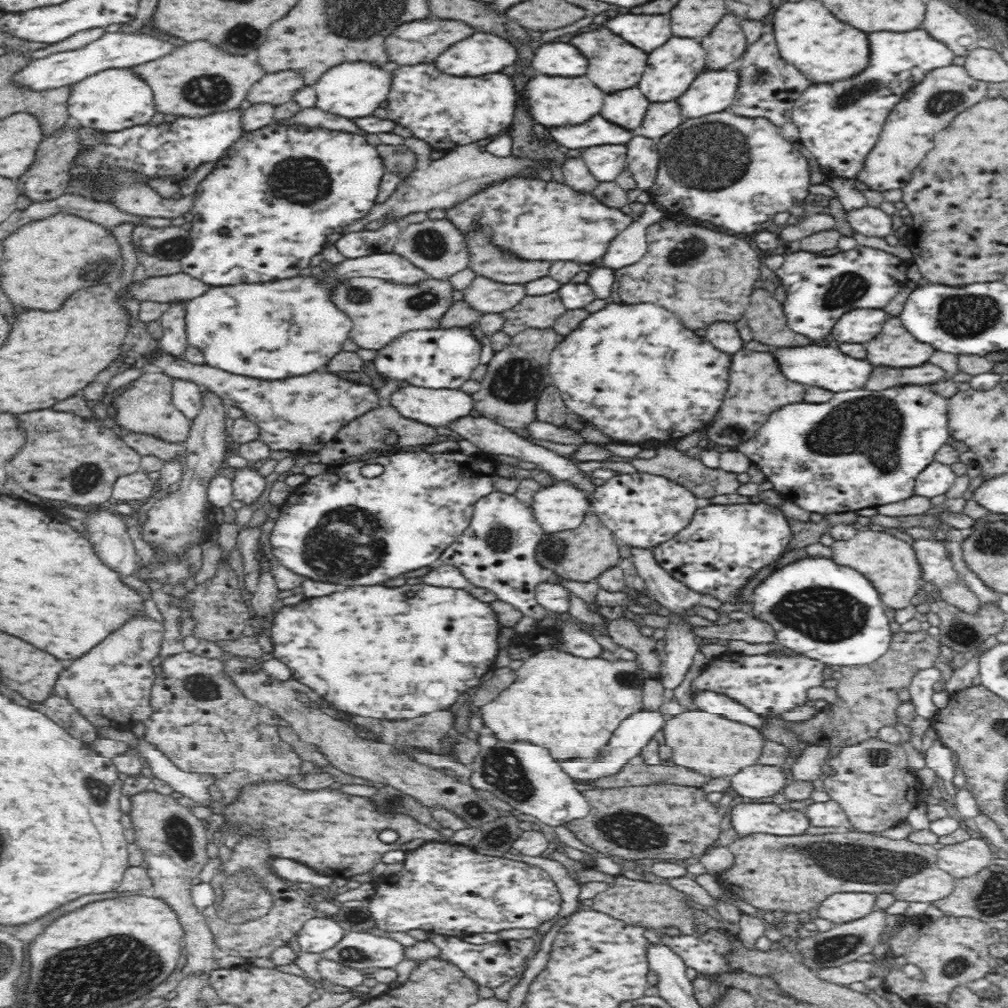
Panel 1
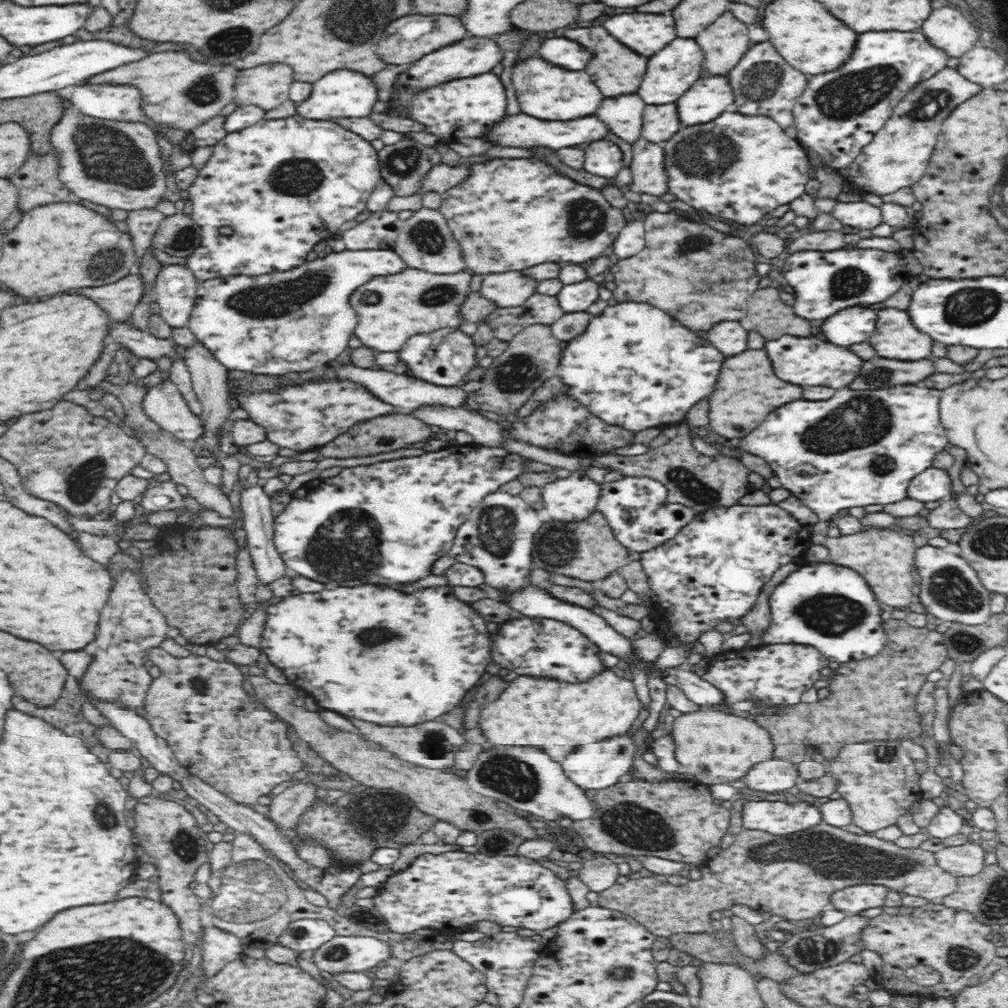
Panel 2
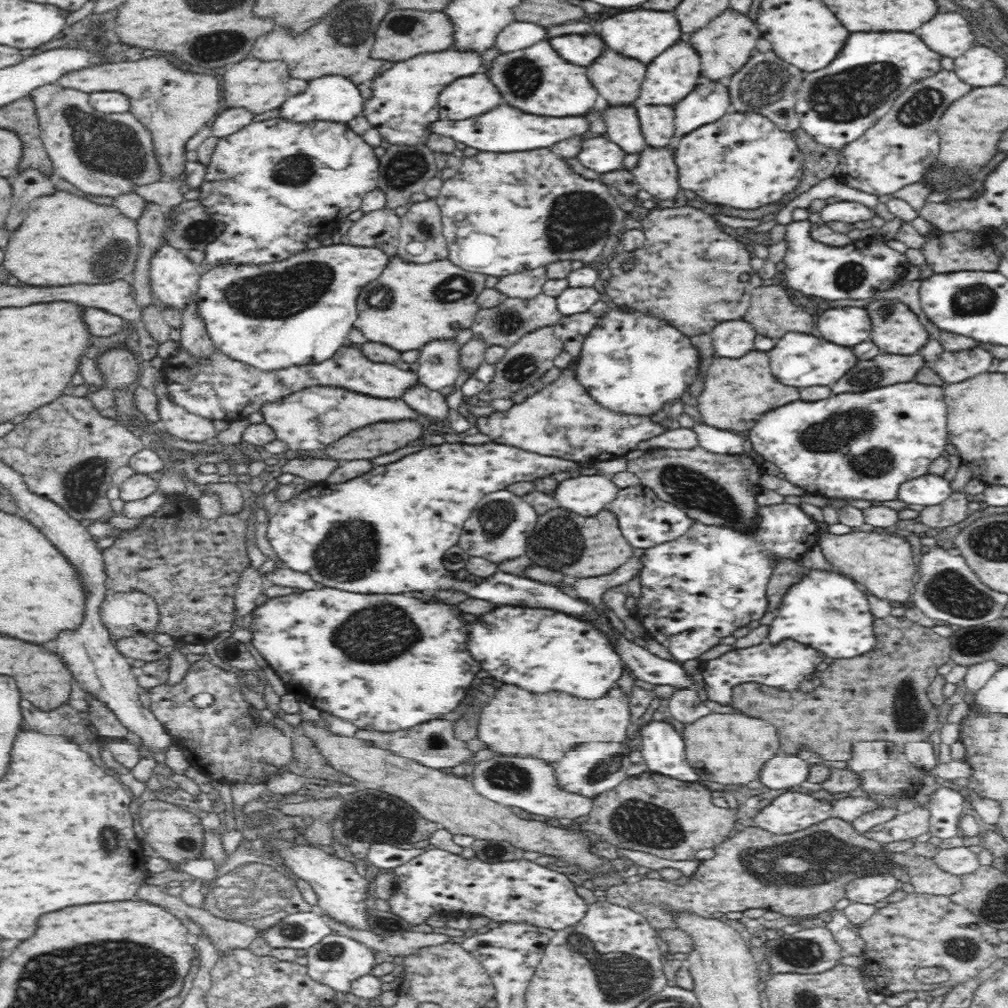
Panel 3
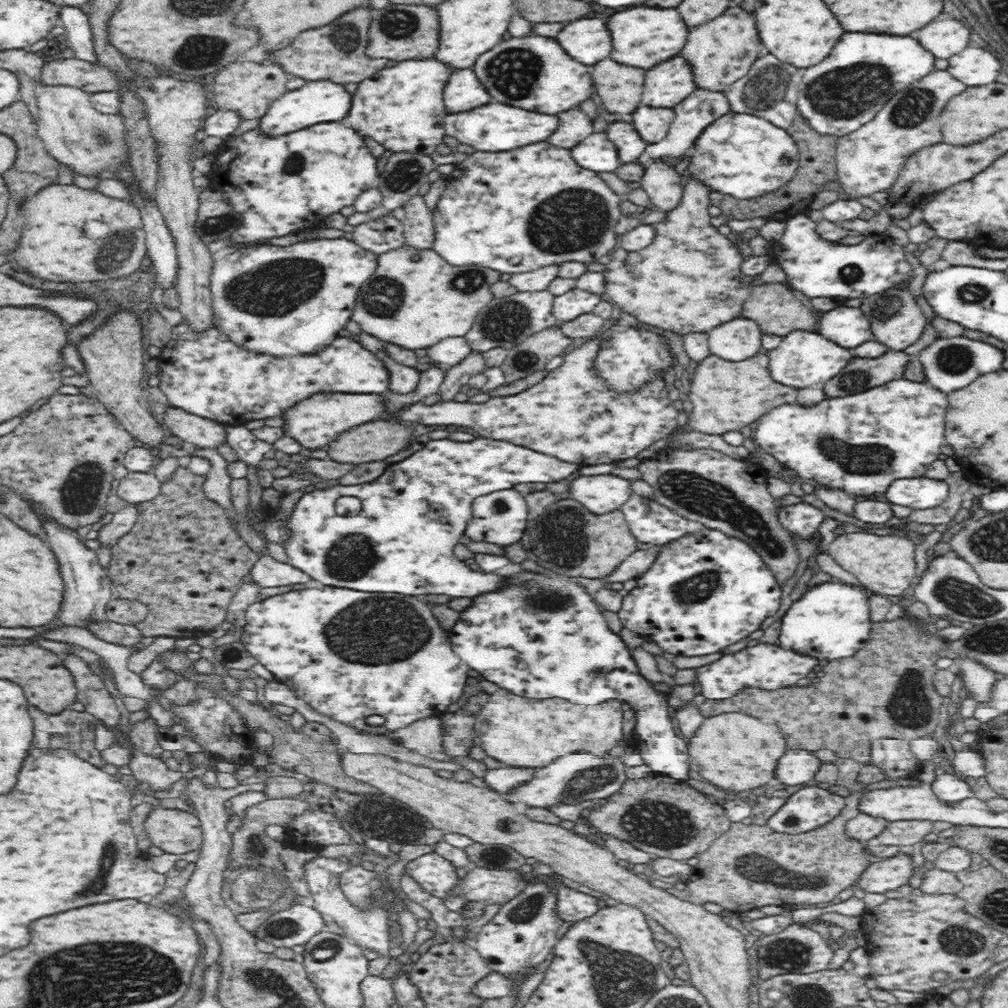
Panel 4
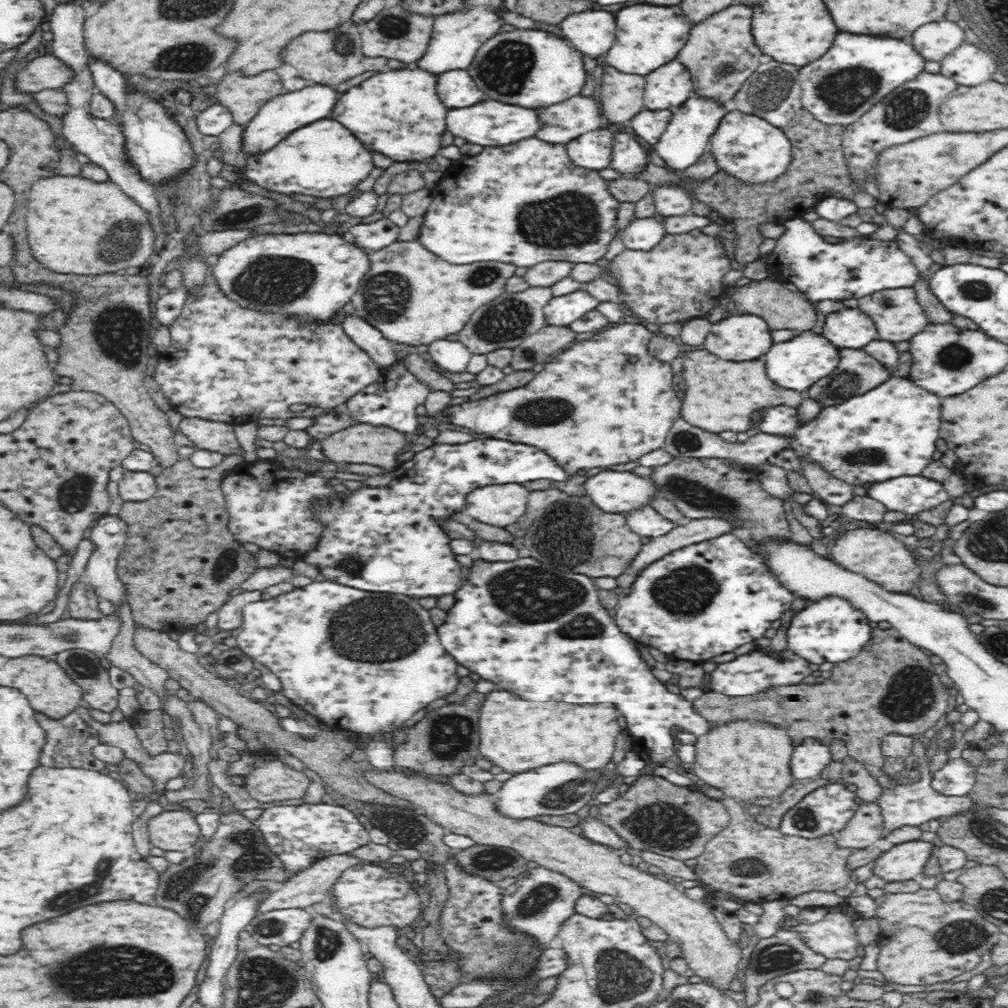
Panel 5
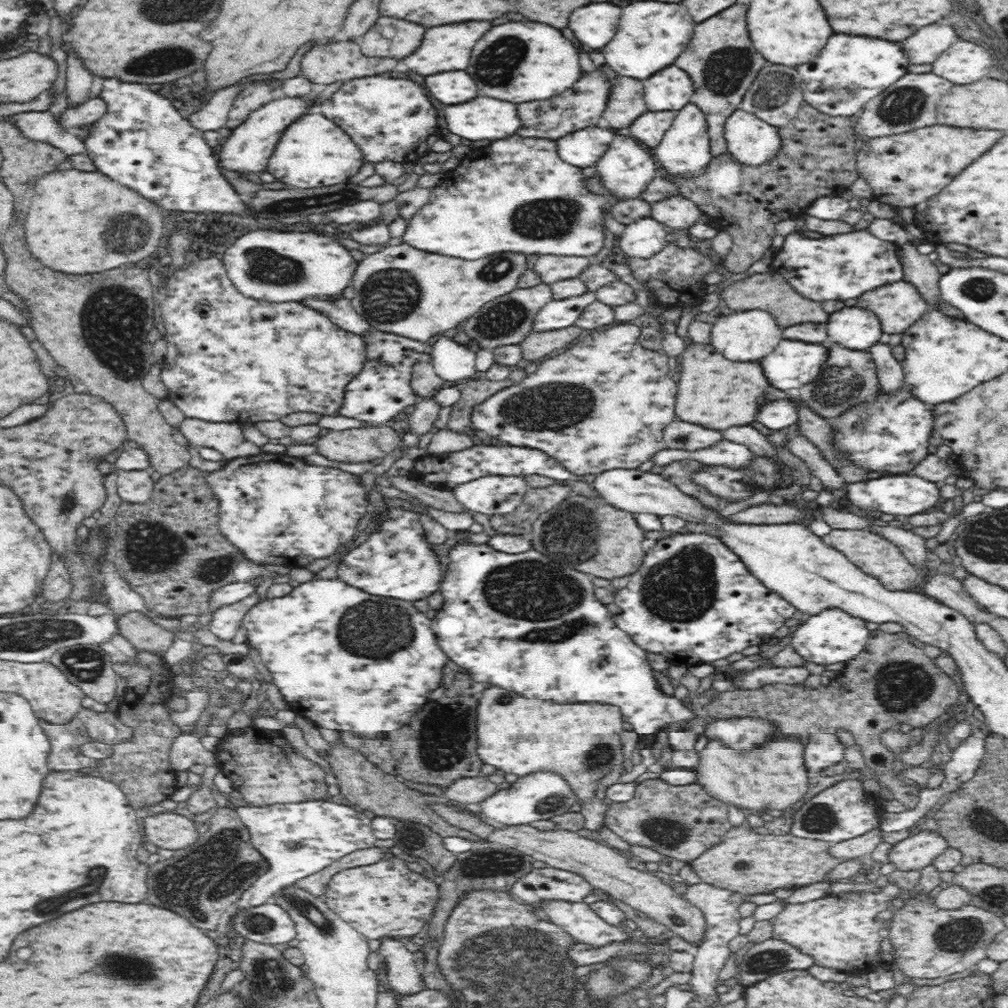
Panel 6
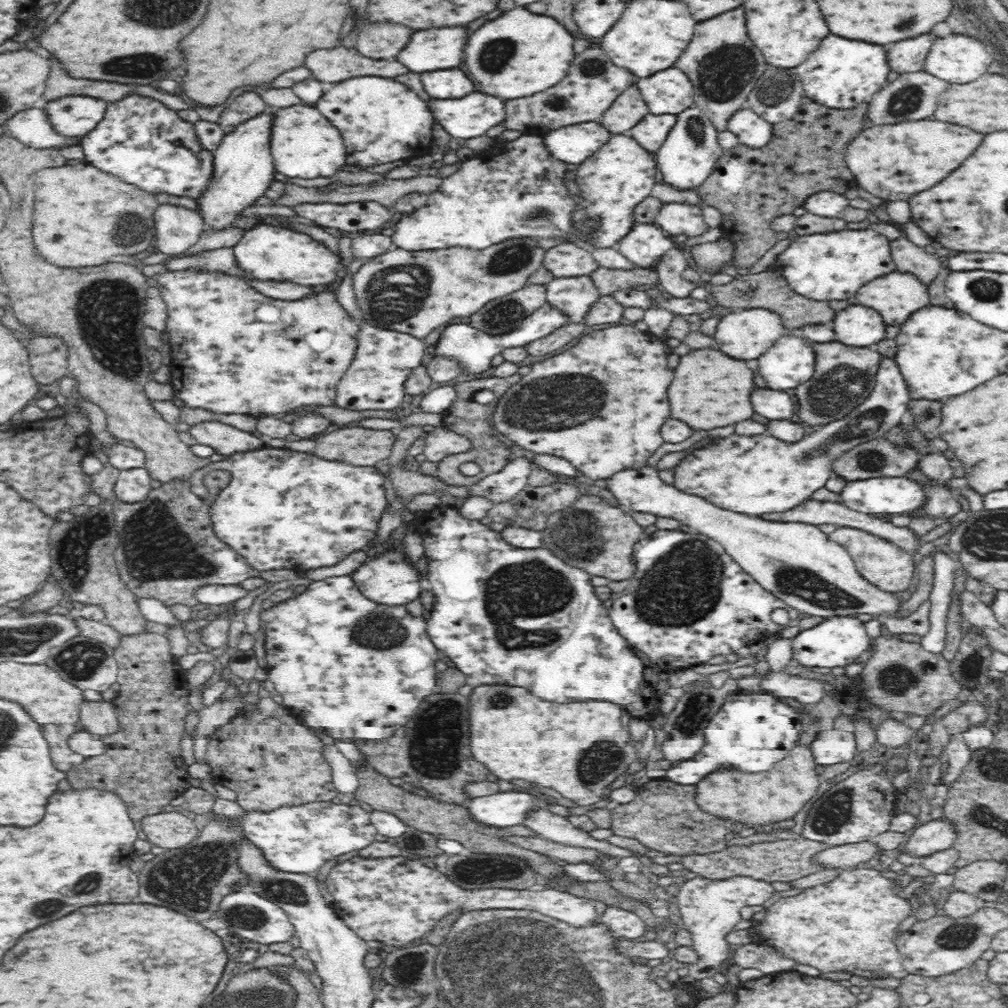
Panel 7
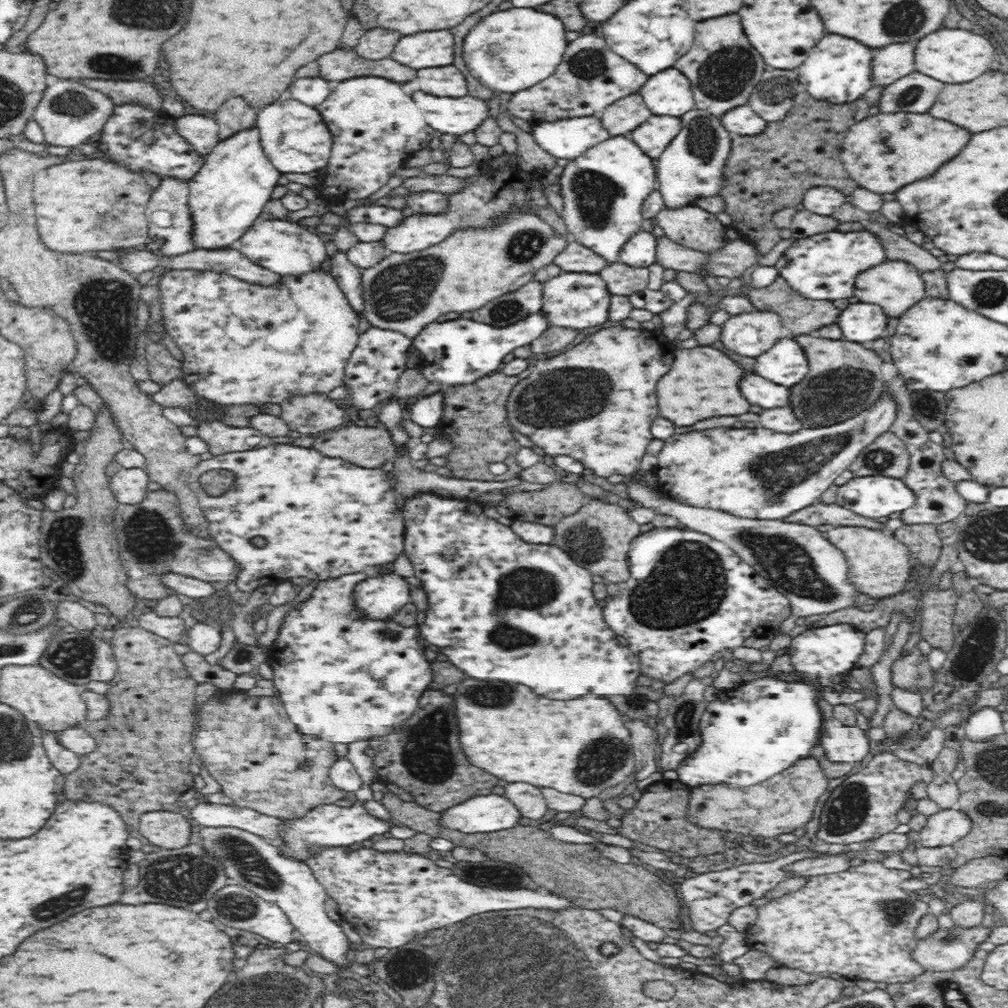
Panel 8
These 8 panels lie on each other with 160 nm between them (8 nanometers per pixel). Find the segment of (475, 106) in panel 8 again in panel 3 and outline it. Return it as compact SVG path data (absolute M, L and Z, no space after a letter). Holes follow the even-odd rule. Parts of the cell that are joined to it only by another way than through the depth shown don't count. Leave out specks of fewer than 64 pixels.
M500 106L484 116L476 116L476 120L460 120L460 124L448 124L446 120L438 120L430 126L431 131L442 136L450 136L455 142L463 142L479 152L512 152L512 150L534 150L534 148L550 148L558 140L570 138L574 134L584 134L588 130L588 120L582 116L568 118L552 118L552 116L532 116L520 112L512 106Z

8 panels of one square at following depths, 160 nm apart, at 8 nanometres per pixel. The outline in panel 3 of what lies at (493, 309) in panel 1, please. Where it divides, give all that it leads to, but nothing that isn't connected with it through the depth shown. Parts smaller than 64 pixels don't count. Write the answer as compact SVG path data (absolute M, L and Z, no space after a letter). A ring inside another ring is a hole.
M536 268L536 270L517 272L504 276L504 278L500 277L500 281L495 288L503 292L508 298L528 300L528 298L543 292L546 280L548 280L546 268Z

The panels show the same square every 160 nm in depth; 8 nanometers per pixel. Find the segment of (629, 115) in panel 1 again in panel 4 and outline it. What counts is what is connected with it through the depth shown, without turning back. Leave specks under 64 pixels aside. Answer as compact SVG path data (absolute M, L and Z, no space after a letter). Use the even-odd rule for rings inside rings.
M613 122L606 133L616 145L622 165L636 163L646 148L645 140L634 130L632 122Z

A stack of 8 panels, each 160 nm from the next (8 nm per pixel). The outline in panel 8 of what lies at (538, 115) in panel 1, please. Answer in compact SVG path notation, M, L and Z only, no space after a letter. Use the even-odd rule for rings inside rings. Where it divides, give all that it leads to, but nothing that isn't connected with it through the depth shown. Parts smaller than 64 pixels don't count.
M510 8L486 16L464 38L464 62L486 88L520 92L534 87L556 70L567 51L566 30L557 16L534 8Z

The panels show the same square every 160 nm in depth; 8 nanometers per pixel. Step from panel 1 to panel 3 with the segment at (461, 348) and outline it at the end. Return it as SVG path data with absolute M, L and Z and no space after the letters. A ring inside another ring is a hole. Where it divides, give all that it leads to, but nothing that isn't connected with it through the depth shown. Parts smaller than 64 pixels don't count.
M454 339L428 341L426 348L426 386L430 390L440 391L446 386L453 386L460 374L458 352Z

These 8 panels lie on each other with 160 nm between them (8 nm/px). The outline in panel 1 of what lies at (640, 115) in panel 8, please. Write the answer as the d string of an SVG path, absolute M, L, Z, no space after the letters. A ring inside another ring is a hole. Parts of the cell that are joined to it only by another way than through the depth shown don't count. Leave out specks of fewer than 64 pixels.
M598 28L592 32L580 34L580 36L572 38L570 44L576 44L576 48L580 48L580 52L588 58L588 62L590 62L588 78L592 80L592 84L596 84L604 92L632 88L634 84L638 84L638 80L642 78L642 72L646 68L646 52L628 44L620 36L612 34L608 28Z

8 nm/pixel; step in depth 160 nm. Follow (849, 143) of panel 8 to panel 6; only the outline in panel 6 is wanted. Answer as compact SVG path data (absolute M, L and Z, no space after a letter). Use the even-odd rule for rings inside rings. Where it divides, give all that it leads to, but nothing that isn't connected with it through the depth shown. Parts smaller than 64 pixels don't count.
M942 124L916 128L914 131L900 132L899 135L870 139L861 144L856 152L856 169L873 191L873 199L888 203L892 208L914 207L943 190L951 180L959 175L968 164L972 164L980 154L984 154L1004 132L1000 130L972 130L972 128L950 128Z

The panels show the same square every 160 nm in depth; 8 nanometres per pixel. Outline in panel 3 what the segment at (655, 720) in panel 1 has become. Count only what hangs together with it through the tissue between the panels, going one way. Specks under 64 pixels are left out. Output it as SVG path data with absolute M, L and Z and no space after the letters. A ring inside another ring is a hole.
M594 741L576 746L574 750L567 752L562 760L555 763L554 779L562 790L593 799L626 780L628 777L626 770L630 765L629 750L625 742Z

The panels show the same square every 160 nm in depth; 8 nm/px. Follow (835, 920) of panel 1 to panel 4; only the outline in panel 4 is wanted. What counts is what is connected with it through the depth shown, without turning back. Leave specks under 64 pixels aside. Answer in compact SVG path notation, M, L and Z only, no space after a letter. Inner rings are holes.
M899 853L874 861L858 879L860 889L866 890L866 893L884 894L908 885L915 867L912 859L912 855Z

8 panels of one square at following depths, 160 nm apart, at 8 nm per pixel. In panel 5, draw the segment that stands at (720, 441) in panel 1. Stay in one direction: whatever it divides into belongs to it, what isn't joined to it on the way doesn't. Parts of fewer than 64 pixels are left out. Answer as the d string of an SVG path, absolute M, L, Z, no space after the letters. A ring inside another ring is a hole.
M694 350L685 352L690 358L684 360L686 368L686 382L688 388L684 388L684 402L682 402L682 418L698 428L704 428L708 432L744 432L752 426L752 414L756 410L786 404L790 408L798 408L802 402L802 396L798 392L776 388L772 380L766 376L764 362L750 360L744 364L732 364L728 360L720 360L706 350Z

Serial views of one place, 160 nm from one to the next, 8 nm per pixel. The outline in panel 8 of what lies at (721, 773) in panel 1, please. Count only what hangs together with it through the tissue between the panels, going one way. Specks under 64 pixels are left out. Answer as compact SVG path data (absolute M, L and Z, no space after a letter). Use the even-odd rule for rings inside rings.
M804 758L792 768L779 772L766 782L748 790L730 788L723 784L702 785L690 788L688 818L700 828L719 830L729 834L752 837L777 838L805 828L812 820L818 798L825 794L829 778L815 758Z

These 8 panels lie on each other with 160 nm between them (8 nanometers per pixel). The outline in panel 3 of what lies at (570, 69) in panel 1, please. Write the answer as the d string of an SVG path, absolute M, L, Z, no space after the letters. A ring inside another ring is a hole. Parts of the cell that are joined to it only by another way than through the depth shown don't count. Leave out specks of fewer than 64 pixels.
M556 36L550 40L552 48L570 64L578 66L590 66L596 56L600 56L600 48L606 48L604 40L596 36Z

